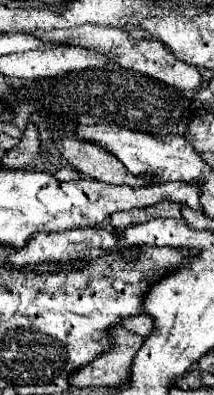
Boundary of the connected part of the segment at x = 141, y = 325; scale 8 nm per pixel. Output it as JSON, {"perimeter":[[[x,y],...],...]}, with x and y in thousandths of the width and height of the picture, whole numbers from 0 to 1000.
{"perimeter":[[[650,795],[621,805],[584,805],[575,825],[650,851],[696,851],[696,841],[715,835],[715,810],[696,810],[696,800],[678,800],[678,795]]]}

